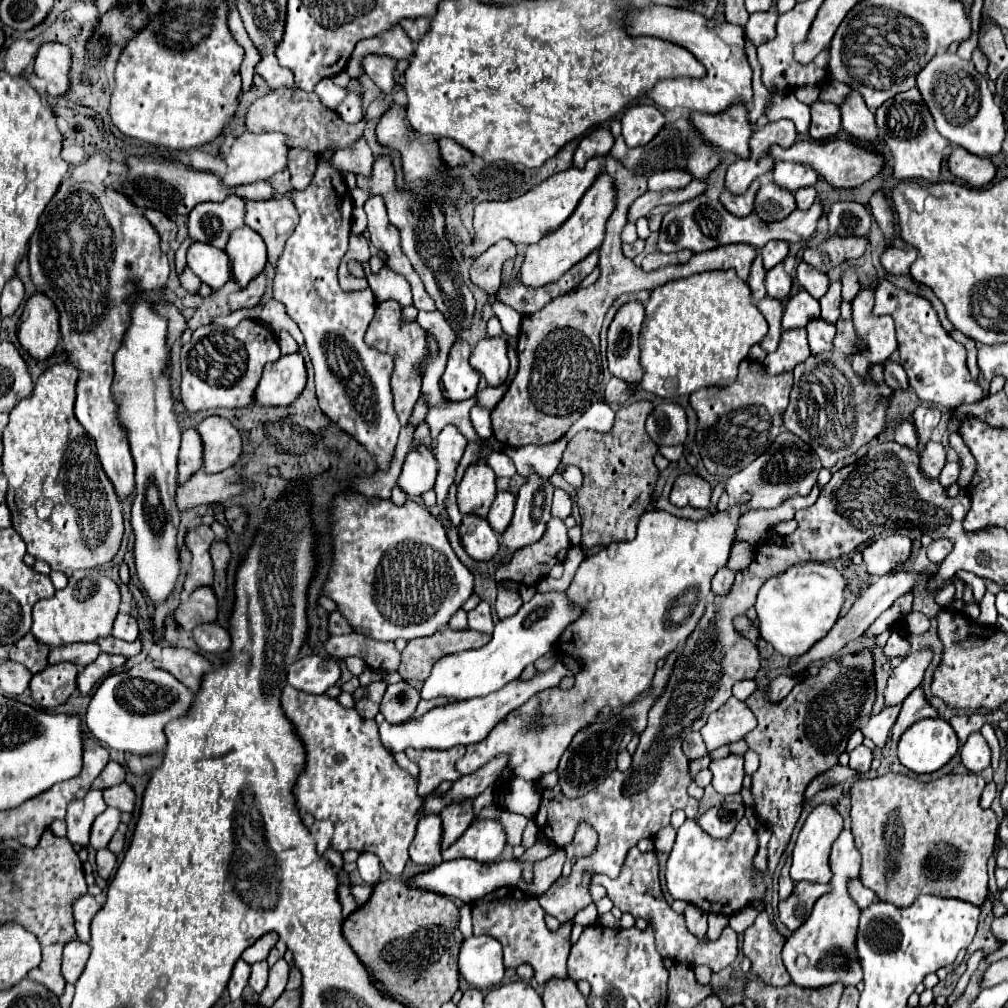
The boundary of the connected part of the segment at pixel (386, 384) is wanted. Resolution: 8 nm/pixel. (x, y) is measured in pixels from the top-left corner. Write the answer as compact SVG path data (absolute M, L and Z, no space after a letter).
M332 149L324 151L324 153L320 155L320 159L318 159L318 169L316 169L316 173L314 173L312 183L310 183L304 191L292 191L294 205L296 205L296 209L298 209L298 213L300 213L300 223L298 223L296 231L288 237L284 251L282 251L282 255L280 255L278 261L276 261L276 275L274 275L274 281L272 281L272 295L274 295L276 301L284 303L286 313L288 313L290 319L300 327L300 331L302 331L302 335L304 335L306 351L308 351L310 361L312 361L312 365L314 365L314 383L316 383L316 397L318 397L318 401L320 401L320 409L322 409L342 431L346 431L346 433L352 435L360 445L364 445L366 451L374 457L378 471L384 471L384 473L386 473L386 471L390 469L392 459L394 459L394 449L396 449L396 441L398 441L398 433L400 433L400 423L398 423L398 417L396 417L396 411L394 411L394 405L392 405L392 391L390 391L390 377L392 377L392 369L394 369L394 359L392 359L390 355L382 355L380 351L376 351L376 349L372 349L372 347L368 347L368 345L364 343L364 333L366 333L366 329L368 329L370 319L374 317L374 303L376 303L376 301L374 301L372 293L370 293L370 291L350 291L350 293L348 293L348 291L342 291L340 285L338 285L338 279L336 279L338 265L340 265L340 261L342 261L342 257L344 257L344 253L346 253L346 249L348 249L348 237L350 237L350 225L352 225L352 209L354 209L354 203L352 203L352 197L350 197L350 189L346 187L344 175L342 175L336 167L332 167L332 163L330 163L332 155L334 155Z

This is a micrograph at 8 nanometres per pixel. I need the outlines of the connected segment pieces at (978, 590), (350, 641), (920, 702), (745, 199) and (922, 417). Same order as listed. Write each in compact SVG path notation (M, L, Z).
M958 571L955 576L966 581L972 587L973 596L976 602L982 600L986 592L986 586L983 579L967 571Z
M362 633L330 637L330 641L326 643L326 651L340 659L346 659L348 655L360 657L366 661L370 669L380 671L380 673L396 671L400 665L400 653L396 651L394 643L376 641Z
M916 687L902 703L900 715L892 727L892 745L896 745L896 741L900 739L900 733L904 733L904 729L908 729L908 725L926 719L926 717L934 717L938 715L938 711L926 701L922 687Z
M752 181L752 185L746 189L746 193L740 193L740 195L734 195L730 193L728 189L722 191L720 195L720 201L722 205L732 213L732 215L738 215L738 217L746 217L748 213L752 213L752 207L754 207L754 197L756 197L756 191L760 189L760 181Z
M918 405L914 411L914 425L918 431L918 439L922 445L928 443L932 429L938 425L940 421L940 409L938 407L928 407L928 405Z

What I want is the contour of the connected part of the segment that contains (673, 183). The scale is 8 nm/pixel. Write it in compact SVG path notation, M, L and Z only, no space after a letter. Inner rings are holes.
M666 169L652 173L648 179L648 189L650 191L660 191L660 189L682 189L686 183L692 181L690 171L686 169Z

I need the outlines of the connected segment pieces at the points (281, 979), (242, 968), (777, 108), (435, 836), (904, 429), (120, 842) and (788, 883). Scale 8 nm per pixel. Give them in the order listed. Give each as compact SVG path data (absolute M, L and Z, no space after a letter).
M280 959L274 967L270 967L268 985L266 985L266 989L260 993L260 997L258 997L258 1005L268 1007L268 1005L272 1005L272 1003L282 995L282 991L286 989L288 971L290 971L290 967L288 967L288 963L286 963L284 959Z
M238 959L234 969L232 969L230 983L228 983L228 993L230 993L232 1003L236 1003L242 997L242 991L248 985L248 979L250 979L250 965L246 961Z
M772 91L764 109L768 121L776 121L776 119L790 119L794 121L798 133L806 133L808 131L808 121L810 121L810 113L808 113L808 105L800 103L792 91Z
M436 813L426 815L418 823L416 837L409 846L410 859L418 865L438 865L442 847L442 819Z
M900 421L900 423L894 427L894 431L892 431L892 441L900 443L900 445L908 445L910 449L920 451L918 441L916 441L916 433L914 433L914 427L912 427L908 421Z
M122 823L122 825L118 827L118 831L114 833L114 837L110 839L110 843L108 843L108 849L110 849L112 853L120 853L120 851L124 849L124 835L126 835L126 825Z
M790 857L786 859L786 863L784 863L784 867L782 867L782 873L780 873L780 881L778 881L778 887L780 887L780 899L788 897L788 893L792 893L792 889L794 889L794 881L792 881L788 869L790 869Z

